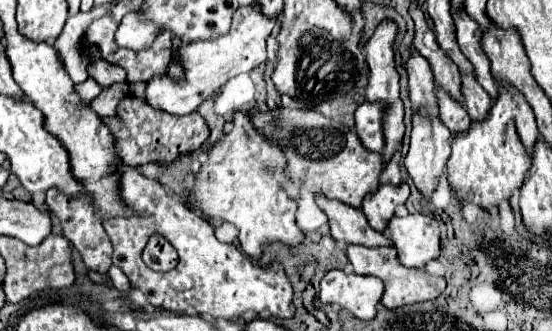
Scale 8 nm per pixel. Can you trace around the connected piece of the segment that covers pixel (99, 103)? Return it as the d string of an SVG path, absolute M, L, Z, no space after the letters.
M114 84L114 86L110 86L108 90L104 90L98 98L94 98L94 100L90 102L90 108L92 108L100 118L114 116L114 114L116 114L116 106L118 106L120 100L126 98L128 94L130 94L128 84Z

